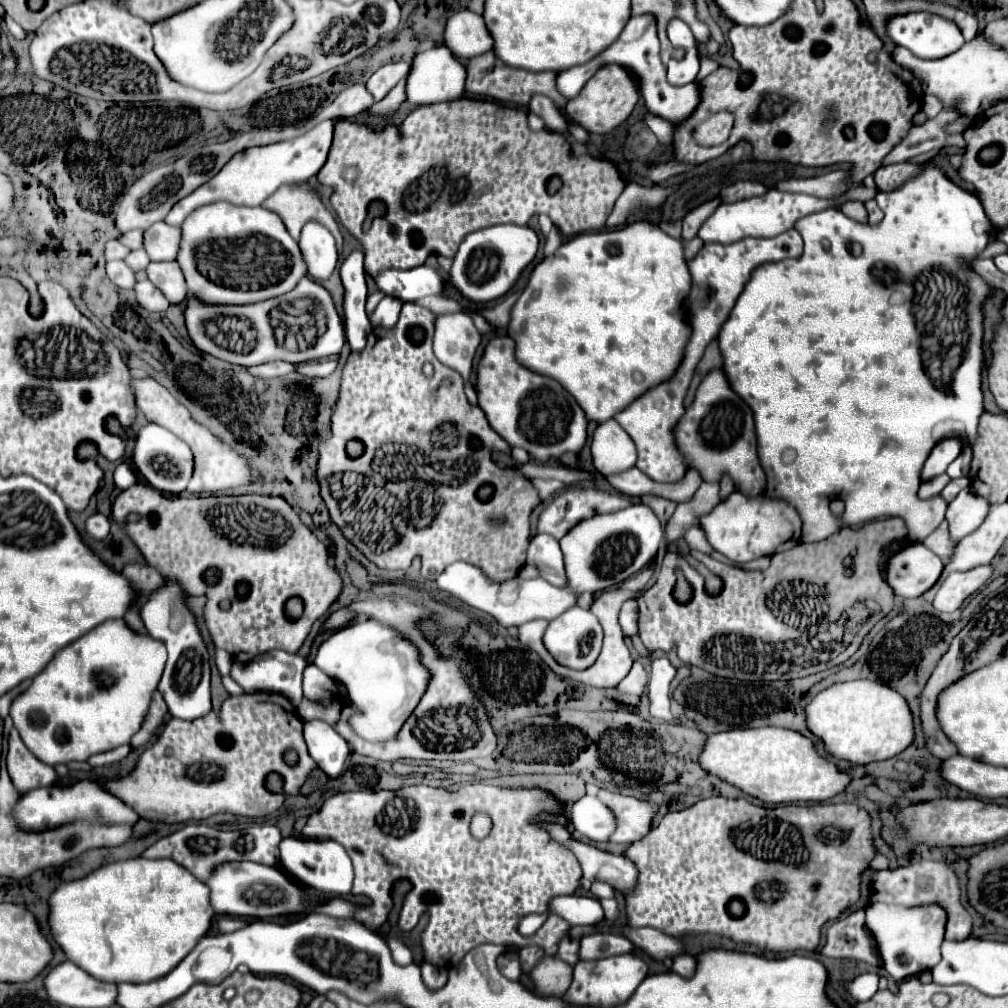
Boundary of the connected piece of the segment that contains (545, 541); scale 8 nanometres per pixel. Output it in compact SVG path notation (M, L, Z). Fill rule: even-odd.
M536 534L528 546L528 564L536 566L540 570L540 578L546 582L556 586L566 584L562 550L556 538L548 534Z

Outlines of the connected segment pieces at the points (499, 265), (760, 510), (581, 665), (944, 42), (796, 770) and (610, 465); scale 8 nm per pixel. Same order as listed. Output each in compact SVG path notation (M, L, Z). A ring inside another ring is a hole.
M502 224L472 232L460 244L450 270L450 282L474 302L490 302L506 294L520 272L534 260L540 246L538 234L530 226Z
M730 494L726 502L718 504L708 516L700 518L700 528L706 532L714 550L734 562L750 562L794 548L800 542L800 526L800 516L786 502L770 500L766 496L746 498L742 494Z
M572 606L570 610L566 610L564 614L560 614L558 618L554 618L548 624L542 642L544 642L546 650L554 656L554 660L560 666L568 666L572 670L586 670L600 656L600 650L602 650L602 628L600 628L596 616L590 610L584 610L580 606Z
M906 14L896 16L886 26L888 36L912 54L928 60L944 58L964 46L958 26L934 14Z
M746 728L710 734L698 764L708 776L716 776L764 804L824 802L850 782L848 774L840 774L832 762L814 752L808 738L786 728Z
M616 420L600 424L592 436L592 462L602 476L622 474L636 466L636 446L632 438L620 430Z

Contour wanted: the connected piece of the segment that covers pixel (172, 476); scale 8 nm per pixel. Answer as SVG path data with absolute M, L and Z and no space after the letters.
M146 424L144 428L140 428L140 432L134 440L132 462L152 488L166 492L166 494L184 492L186 484L192 476L192 452L190 452L188 444L158 424Z

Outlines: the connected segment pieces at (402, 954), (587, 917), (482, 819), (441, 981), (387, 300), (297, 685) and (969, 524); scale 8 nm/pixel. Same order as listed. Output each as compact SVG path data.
M386 938L386 942L388 942L388 946L390 946L390 950L392 950L392 958L394 958L394 962L396 962L398 966L408 966L408 964L412 964L412 952L410 952L400 940L396 940L396 938Z
M580 894L556 896L550 900L550 904L554 906L554 914L564 918L570 926L588 926L604 918L600 902L590 896L580 896Z
M476 812L470 820L470 834L476 838L476 840L482 840L490 834L490 828L492 828L492 818L488 818L488 814L484 812Z
M422 962L420 968L422 968L422 980L430 990L440 990L446 984L446 980L448 980L446 968L436 968L436 966L426 964L426 962Z
M384 296L372 314L370 322L372 326L384 326L384 328L393 328L399 318L403 302L392 296Z
M272 650L272 652L266 652L258 658L254 658L248 664L234 662L232 678L248 694L252 694L252 692L276 692L276 694L286 696L294 706L298 706L302 700L302 670L306 668L306 664L308 664L308 658L302 658L298 654L288 654L284 650Z
M964 488L950 504L946 512L946 520L950 524L950 536L954 540L962 540L966 534L976 530L988 514L988 502L982 496Z

